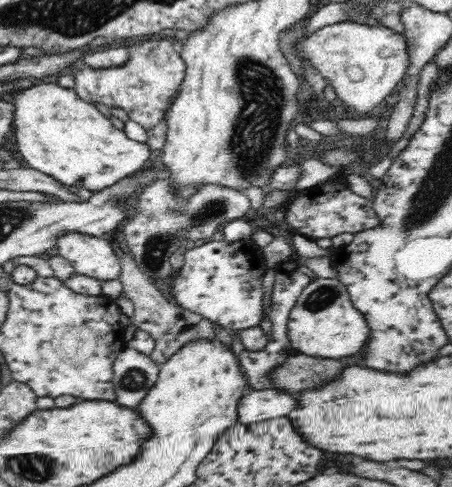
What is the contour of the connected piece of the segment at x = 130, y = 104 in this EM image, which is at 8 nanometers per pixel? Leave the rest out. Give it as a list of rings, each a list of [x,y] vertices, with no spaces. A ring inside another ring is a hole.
[[[149,37],[140,44],[127,47],[129,60],[122,66],[112,68],[90,68],[75,65],[71,67],[74,75],[74,91],[84,101],[92,104],[102,103],[109,107],[122,108],[128,118],[137,122],[144,130],[152,130],[160,120],[166,118],[168,102],[178,90],[186,74],[186,63],[179,54],[178,43],[170,37]]]

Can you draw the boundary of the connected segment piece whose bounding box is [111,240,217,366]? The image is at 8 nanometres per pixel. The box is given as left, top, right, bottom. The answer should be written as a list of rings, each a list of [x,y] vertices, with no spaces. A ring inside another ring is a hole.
[[[111,240],[111,245],[121,263],[119,280],[123,285],[123,294],[136,308],[133,316],[135,326],[155,340],[156,346],[149,354],[154,362],[163,365],[181,346],[193,340],[216,338],[217,326],[214,323],[172,302],[164,290],[159,290],[156,284],[139,270],[133,256],[126,254],[114,240]]]

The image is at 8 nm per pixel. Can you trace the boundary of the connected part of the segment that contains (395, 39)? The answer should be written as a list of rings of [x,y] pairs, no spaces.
[[[345,20],[323,26],[298,40],[295,47],[298,57],[320,72],[320,76],[336,92],[337,98],[356,116],[372,112],[400,85],[410,59],[405,35],[381,23],[356,24]]]

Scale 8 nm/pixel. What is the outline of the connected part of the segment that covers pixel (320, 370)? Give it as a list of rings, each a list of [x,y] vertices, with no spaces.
[[[297,353],[272,370],[273,388],[300,393],[329,384],[340,376],[344,366],[338,359],[324,359]]]

